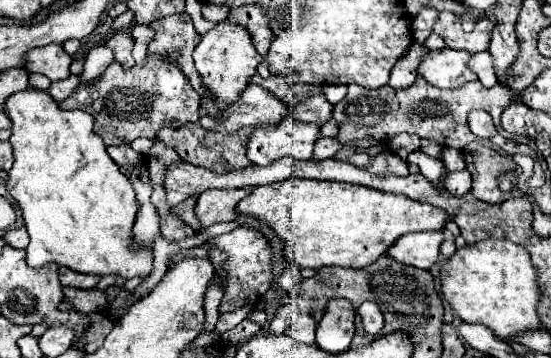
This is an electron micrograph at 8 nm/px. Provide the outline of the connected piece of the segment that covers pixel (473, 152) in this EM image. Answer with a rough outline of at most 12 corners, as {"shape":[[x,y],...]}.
{"shape":[[482,143],[464,147],[472,173],[472,195],[500,205],[510,195],[498,189],[498,175],[512,158]]}

